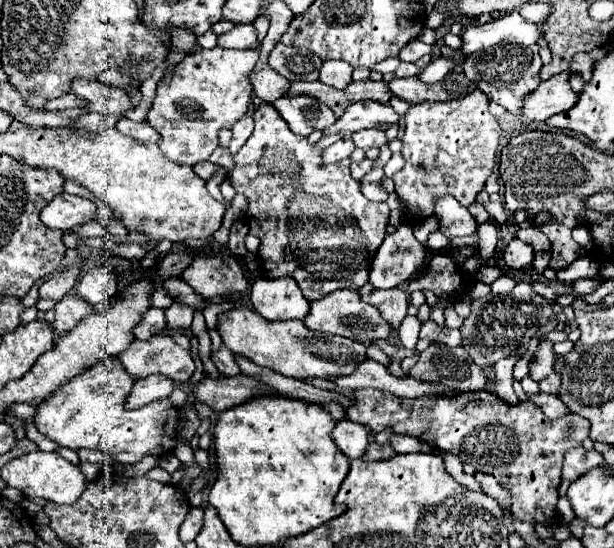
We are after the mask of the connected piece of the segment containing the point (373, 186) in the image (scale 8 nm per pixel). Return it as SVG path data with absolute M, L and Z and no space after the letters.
M384 144L382 148L380 148L380 154L378 154L378 158L374 160L374 166L372 166L372 170L368 172L368 174L364 174L362 176L362 180L360 180L360 186L362 186L362 194L368 199L372 200L372 202L386 202L388 198L387 192L380 186L380 180L384 178L384 164L390 160L390 148L388 148L388 144Z

